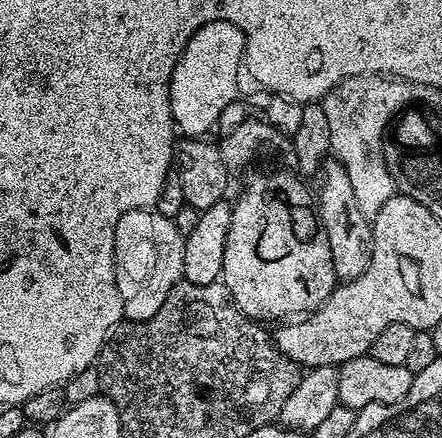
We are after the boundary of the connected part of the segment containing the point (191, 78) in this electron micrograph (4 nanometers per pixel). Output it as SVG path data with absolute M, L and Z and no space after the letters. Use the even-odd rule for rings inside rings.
M221 19L218 21L210 21L207 25L205 25L205 27L199 27L199 29L197 29L194 33L194 37L190 37L190 41L186 46L184 46L184 51L180 55L180 59L174 65L174 73L172 74L172 80L170 81L170 109L172 110L172 122L176 124L177 132L179 132L181 136L204 137L207 136L213 128L215 128L216 123L219 121L219 117L221 116L222 109L234 101L232 94L240 90L242 87L242 81L240 81L240 71L242 75L242 64L245 62L245 59L246 44L244 41L244 34L242 33L242 29L238 29L238 25L234 25L230 21L222 21Z

